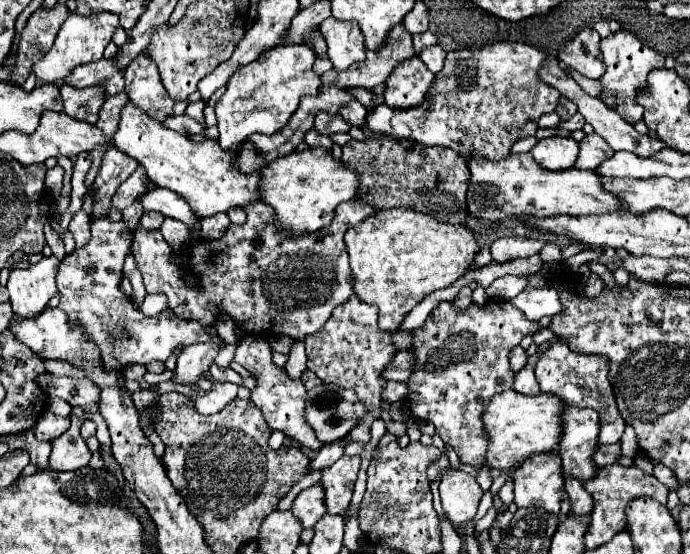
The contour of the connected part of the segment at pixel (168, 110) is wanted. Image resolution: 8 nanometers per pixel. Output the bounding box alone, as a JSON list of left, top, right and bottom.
[124,54,174,120]

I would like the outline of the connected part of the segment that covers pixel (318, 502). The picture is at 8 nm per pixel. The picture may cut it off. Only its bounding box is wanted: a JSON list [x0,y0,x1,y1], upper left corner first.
[290,484,326,528]

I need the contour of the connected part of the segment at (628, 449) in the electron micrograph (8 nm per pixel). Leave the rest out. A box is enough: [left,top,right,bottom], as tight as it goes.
[620,428,638,458]

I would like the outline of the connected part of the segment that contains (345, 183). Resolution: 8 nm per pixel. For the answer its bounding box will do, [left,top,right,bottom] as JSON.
[260,148,358,234]

